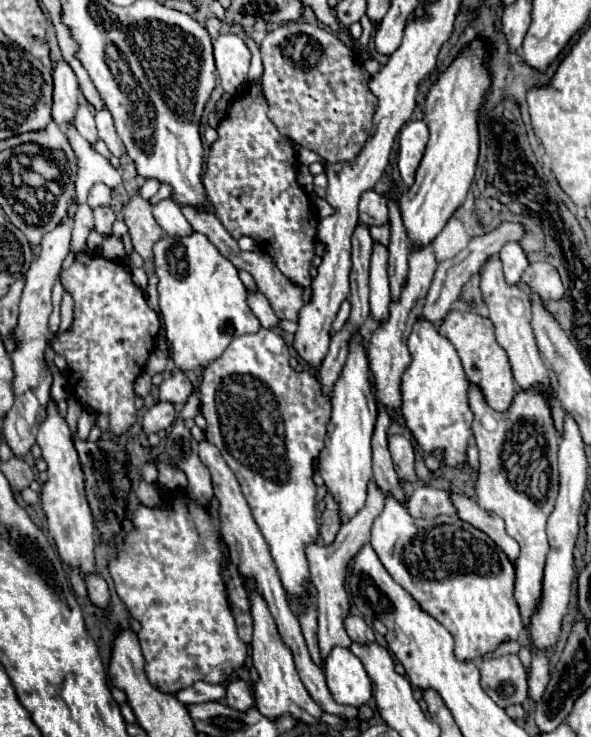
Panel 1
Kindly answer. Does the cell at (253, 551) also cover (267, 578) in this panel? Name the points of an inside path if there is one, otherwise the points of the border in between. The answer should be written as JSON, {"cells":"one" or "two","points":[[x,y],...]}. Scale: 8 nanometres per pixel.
{"cells":"one","points":[[256,565]]}

